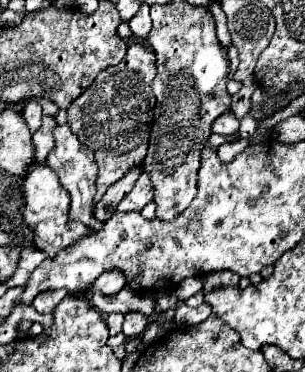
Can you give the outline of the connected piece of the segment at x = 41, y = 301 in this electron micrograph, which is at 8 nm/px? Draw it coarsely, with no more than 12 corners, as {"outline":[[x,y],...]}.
{"outline":[[46,290],[32,300],[40,314],[50,314],[66,290]]}

